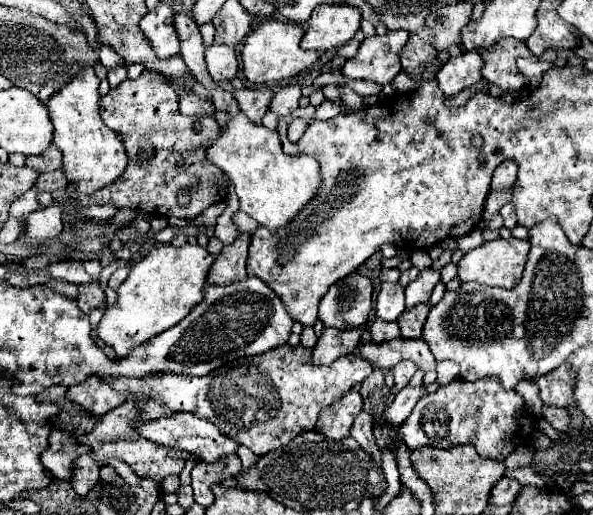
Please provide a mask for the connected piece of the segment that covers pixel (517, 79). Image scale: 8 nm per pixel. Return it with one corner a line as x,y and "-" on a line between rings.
502,38
492,48
482,50
480,56
484,58
482,76
488,82
500,86
502,90
512,92
512,90
520,90
526,84
526,78
520,72
520,64
524,60
536,58
536,60
548,60
550,64
554,64
556,50
552,48
546,50
539,59
530,52
524,42
514,38

